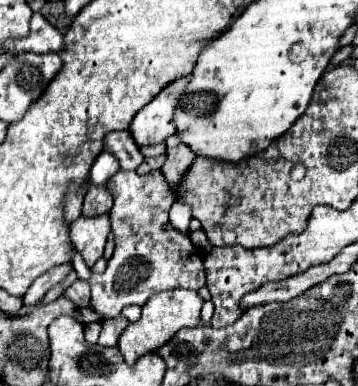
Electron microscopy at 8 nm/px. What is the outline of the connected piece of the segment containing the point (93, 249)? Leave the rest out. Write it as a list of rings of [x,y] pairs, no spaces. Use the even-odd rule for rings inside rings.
[[[120,169],[110,181],[115,184],[109,188],[113,196],[113,207],[109,217],[82,215],[82,199],[86,185],[82,185],[80,189],[70,189],[64,205],[66,221],[72,223],[76,219],[70,225],[70,239],[88,267],[92,267],[102,257],[111,222],[115,250],[104,273],[92,275],[90,279],[92,309],[102,319],[113,318],[120,315],[126,305],[142,307],[152,295],[160,291],[170,291],[178,287],[198,291],[200,287],[206,287],[204,251],[200,247],[194,247],[190,237],[174,229],[168,221],[168,211],[176,197],[166,185],[162,171],[154,171],[142,177],[134,171]]]

